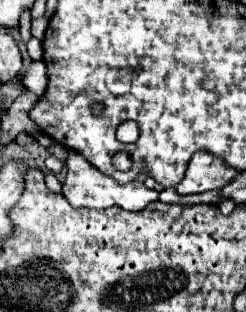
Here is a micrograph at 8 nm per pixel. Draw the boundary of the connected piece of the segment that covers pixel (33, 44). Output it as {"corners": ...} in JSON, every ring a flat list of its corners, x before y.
{"corners":[[32,37,26,45,28,54,32,60,43,60,42,41]]}

